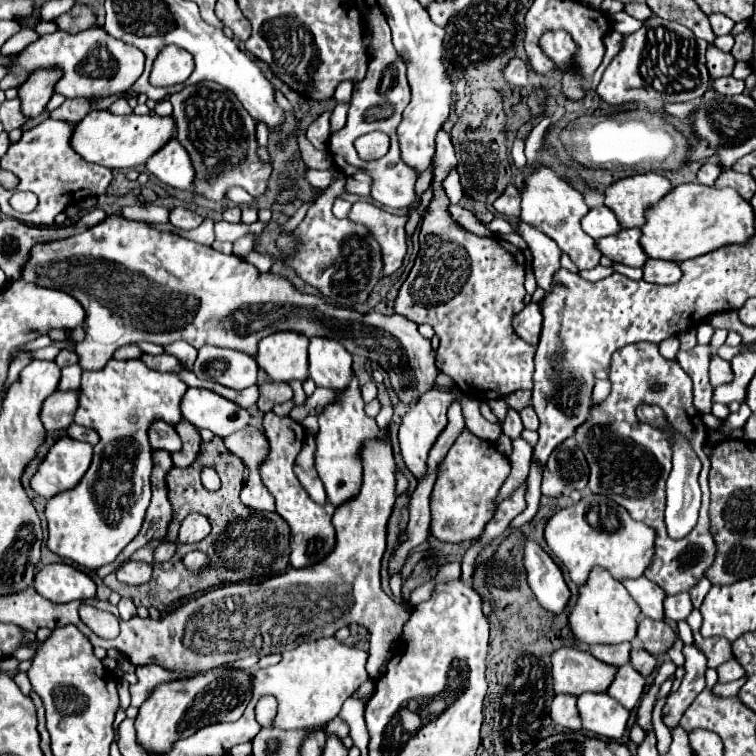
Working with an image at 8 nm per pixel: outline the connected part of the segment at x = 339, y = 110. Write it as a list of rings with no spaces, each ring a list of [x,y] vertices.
[[[336,103],[332,115],[330,115],[330,135],[340,131],[344,125],[346,125],[346,111],[348,111],[348,105],[340,105]]]

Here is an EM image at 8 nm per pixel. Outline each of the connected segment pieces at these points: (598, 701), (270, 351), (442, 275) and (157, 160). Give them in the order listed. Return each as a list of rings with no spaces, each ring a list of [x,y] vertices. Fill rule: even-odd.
[[[582,693],[578,697],[578,711],[582,717],[582,729],[610,739],[624,735],[630,717],[628,709],[608,693]]]
[[[280,331],[258,343],[256,363],[276,383],[308,379],[308,337],[296,331]]]
[[[440,129],[432,161],[432,201],[420,227],[420,253],[400,287],[394,311],[418,325],[434,327],[440,347],[436,367],[472,399],[504,399],[520,389],[532,389],[534,345],[522,341],[512,329],[514,313],[524,307],[524,253],[498,237],[478,237],[458,225],[448,207],[444,179],[456,167],[450,135]]]
[[[176,139],[166,143],[152,159],[148,159],[146,169],[164,185],[170,185],[180,191],[188,191],[194,179],[192,163],[184,147]]]

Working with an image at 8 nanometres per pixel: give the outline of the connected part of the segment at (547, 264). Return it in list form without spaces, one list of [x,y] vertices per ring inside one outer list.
[[[518,221],[518,233],[522,235],[528,249],[532,251],[534,257],[532,269],[536,275],[536,283],[548,291],[552,283],[552,275],[560,269],[560,255],[562,255],[560,247],[556,247],[556,243],[548,239],[548,235],[536,231],[536,227],[528,227],[528,223],[524,221]]]

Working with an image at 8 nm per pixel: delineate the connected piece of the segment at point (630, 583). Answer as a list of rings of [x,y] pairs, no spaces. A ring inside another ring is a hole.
[[[646,577],[620,579],[620,583],[626,587],[626,591],[632,595],[632,599],[640,605],[640,609],[646,617],[648,615],[660,615],[660,617],[650,617],[650,619],[662,619],[664,617],[662,601],[664,601],[666,595],[658,585],[654,585]]]

